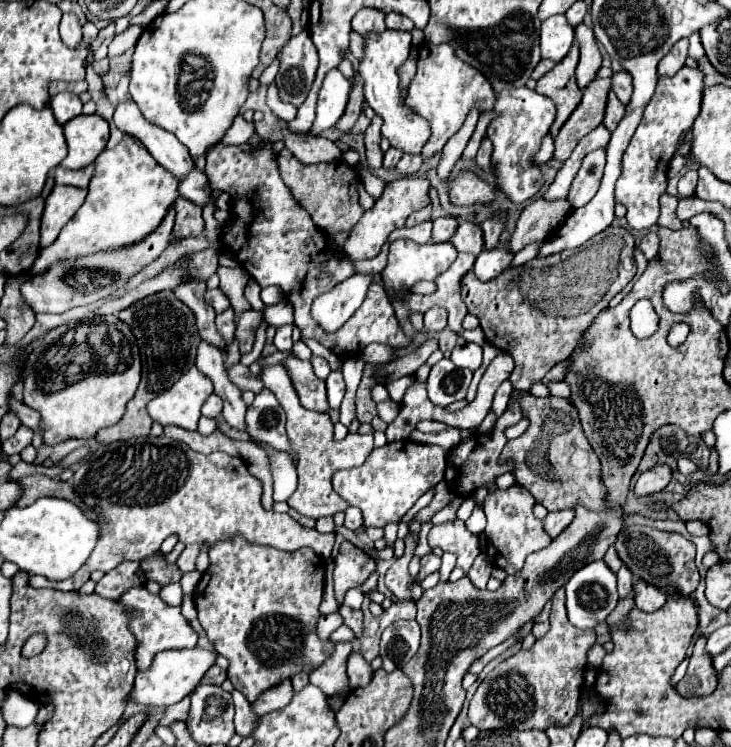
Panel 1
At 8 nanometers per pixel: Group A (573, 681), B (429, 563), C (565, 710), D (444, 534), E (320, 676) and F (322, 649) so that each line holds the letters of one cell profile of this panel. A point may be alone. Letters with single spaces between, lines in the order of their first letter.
A C
B
D
E
F

